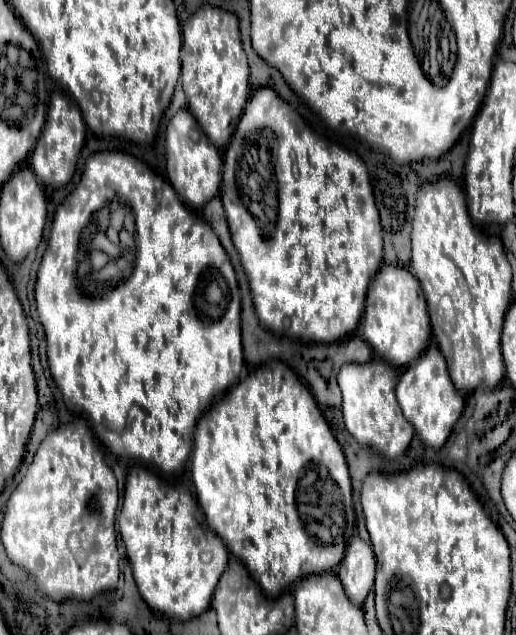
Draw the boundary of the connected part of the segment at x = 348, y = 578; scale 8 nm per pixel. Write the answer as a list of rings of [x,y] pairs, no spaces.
[[[358,535],[350,539],[344,559],[338,565],[340,581],[348,591],[352,603],[362,605],[368,591],[374,585],[374,571],[376,571],[376,555],[370,543],[362,541]]]

